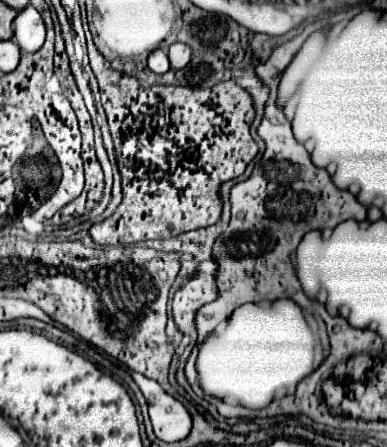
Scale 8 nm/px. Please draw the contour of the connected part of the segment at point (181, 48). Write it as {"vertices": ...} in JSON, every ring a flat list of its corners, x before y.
{"vertices":[[173,43,167,49,167,55,169,55,169,61,171,61,173,69,183,69,191,59,191,49,185,43]]}

